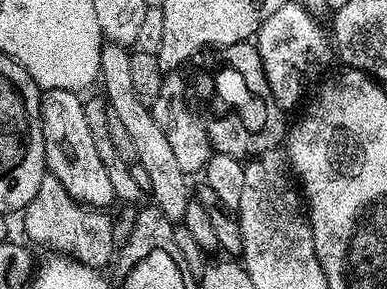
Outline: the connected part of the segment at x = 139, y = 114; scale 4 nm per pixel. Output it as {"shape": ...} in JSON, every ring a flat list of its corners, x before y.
{"shape":[[105,43,101,47,100,80,102,85,104,84,102,95,108,101,111,115,126,125,126,131,134,141,134,147,138,149,138,163,145,168,146,175,150,178,151,203,156,205,158,210,162,210,171,222,180,222,183,221,190,199,190,188,188,192,190,176,178,166,178,161,170,150,170,142,166,142,166,134,162,134,158,122,154,122,151,107,138,102,138,94,134,94,134,81,130,75,131,57,132,52,125,45]]}

